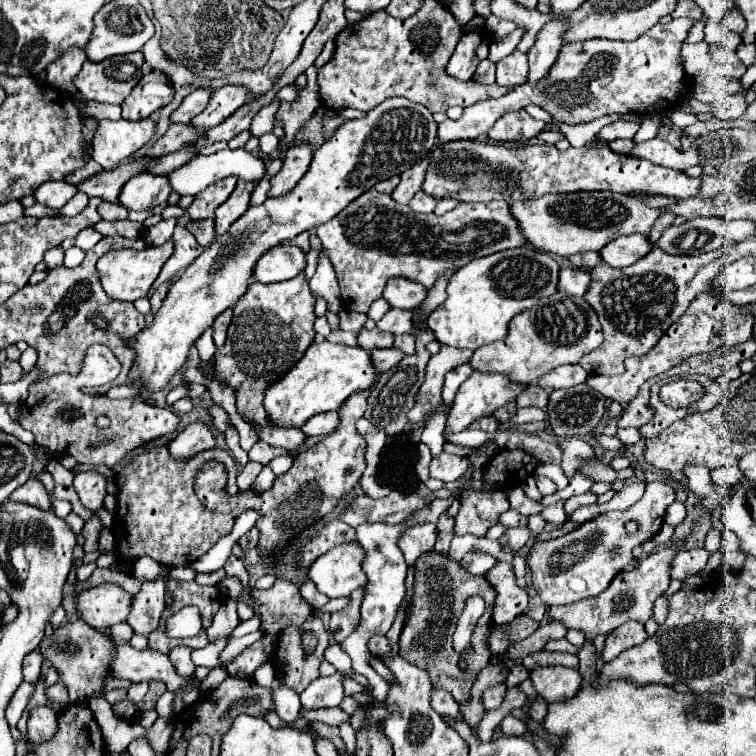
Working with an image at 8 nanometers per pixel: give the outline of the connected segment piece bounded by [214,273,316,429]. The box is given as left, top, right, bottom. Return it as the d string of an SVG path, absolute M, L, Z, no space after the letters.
M304 273L296 279L272 285L252 281L240 303L236 303L228 339L224 347L216 351L214 365L216 377L224 379L224 383L236 391L238 415L248 425L270 429L280 427L270 421L264 409L264 393L272 383L280 379L280 375L286 375L288 369L302 359L308 345L314 341L314 303L316 299L312 297Z

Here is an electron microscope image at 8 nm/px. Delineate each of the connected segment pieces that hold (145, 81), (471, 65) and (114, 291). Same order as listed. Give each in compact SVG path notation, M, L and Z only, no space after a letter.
M150 71L140 79L132 93L122 103L122 117L128 121L138 121L150 117L156 109L168 105L174 97L174 87L168 75L160 71Z
M470 31L464 33L454 55L450 57L446 65L446 73L454 79L470 81L478 63L488 57L488 45L490 45L490 35L486 31Z
M170 239L168 243L160 247L146 247L142 251L134 249L124 249L124 251L110 251L98 261L98 273L100 273L100 283L108 297L118 299L118 301L136 301L140 297L146 297L152 283L156 281L162 265L168 261L168 257L174 251L174 241Z

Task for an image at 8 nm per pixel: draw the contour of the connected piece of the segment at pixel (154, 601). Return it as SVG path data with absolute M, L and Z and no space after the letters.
M168 571L152 581L142 583L142 591L132 601L132 615L128 619L136 635L148 637L156 631L162 611L164 611L164 589L168 581Z

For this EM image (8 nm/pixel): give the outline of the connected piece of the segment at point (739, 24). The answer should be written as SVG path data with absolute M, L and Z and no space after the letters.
M732 9L730 13L726 13L726 15L722 17L722 25L726 25L730 31L742 33L742 31L744 31L744 17L740 15L738 9Z

